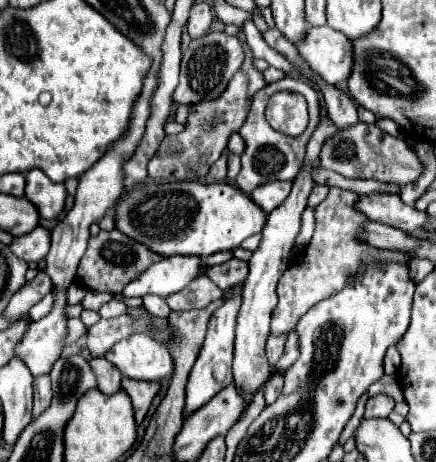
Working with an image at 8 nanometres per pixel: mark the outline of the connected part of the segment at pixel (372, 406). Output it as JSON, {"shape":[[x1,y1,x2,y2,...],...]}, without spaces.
{"shape":[[379,394,367,400,365,406,365,418,387,418,395,408,395,400,391,396]]}

